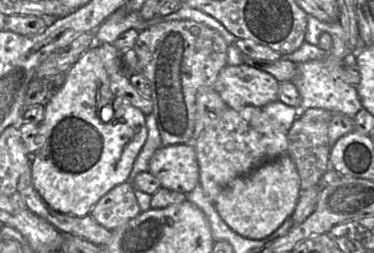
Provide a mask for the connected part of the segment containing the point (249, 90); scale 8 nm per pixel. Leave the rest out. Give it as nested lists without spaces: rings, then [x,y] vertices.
[[[246,63],[224,66],[216,79],[215,89],[228,107],[236,110],[246,106],[263,108],[279,99],[276,78]]]

